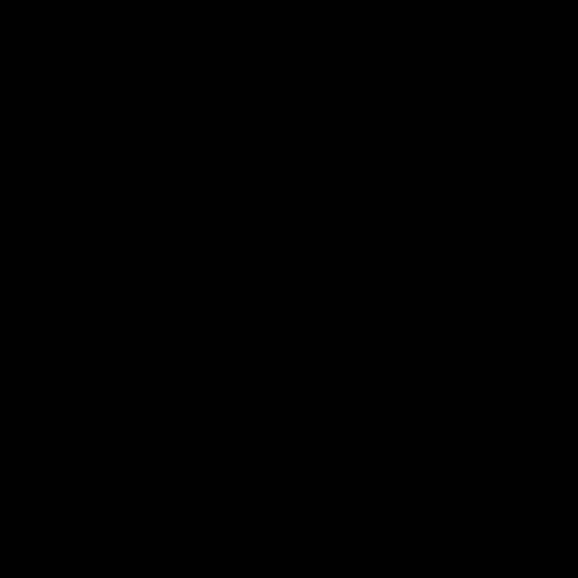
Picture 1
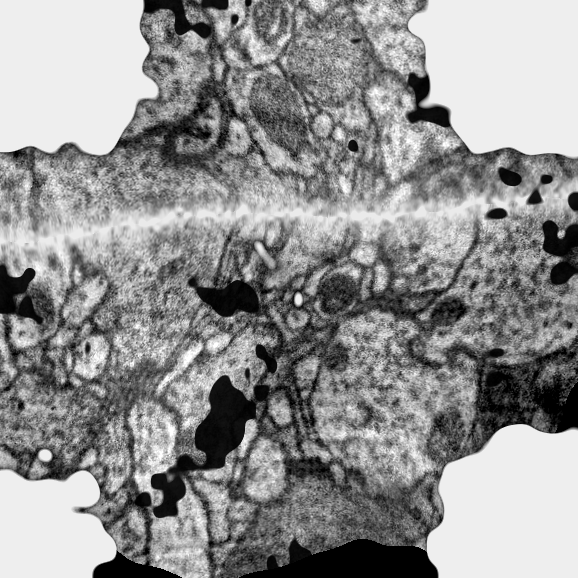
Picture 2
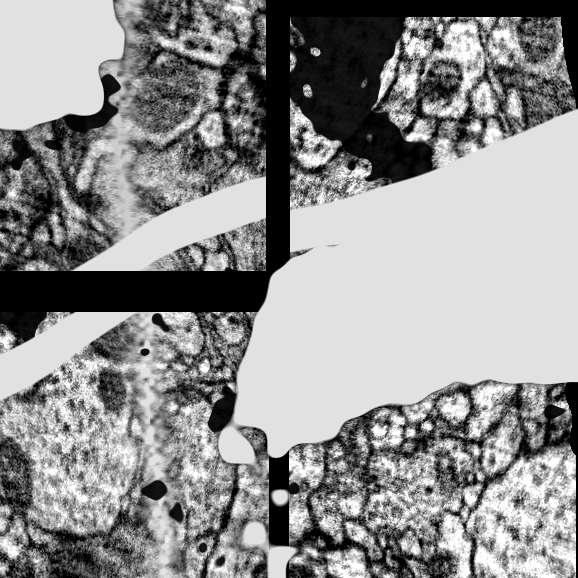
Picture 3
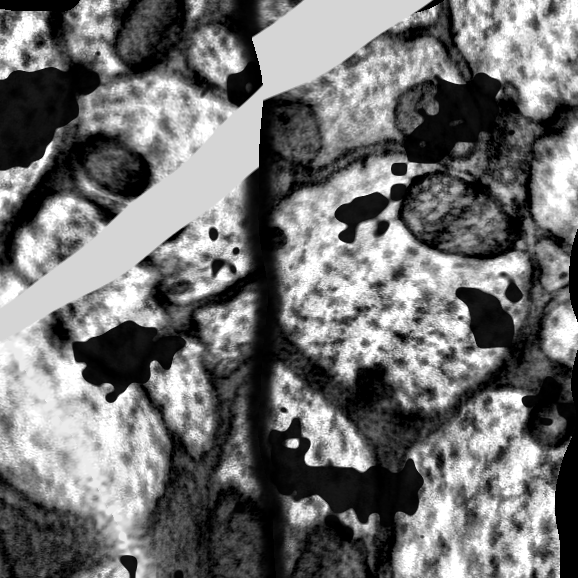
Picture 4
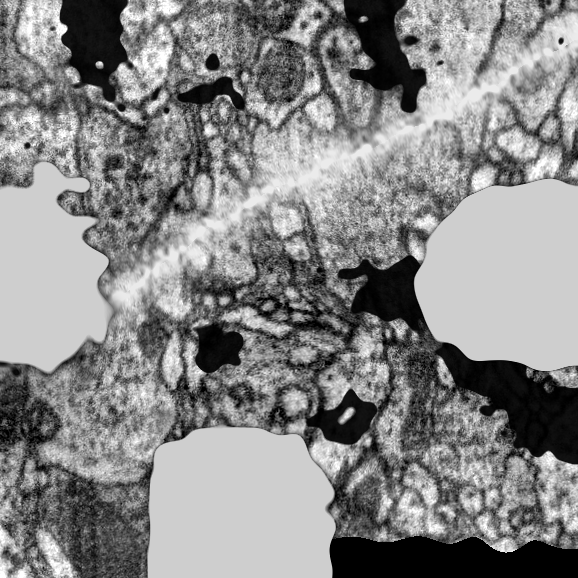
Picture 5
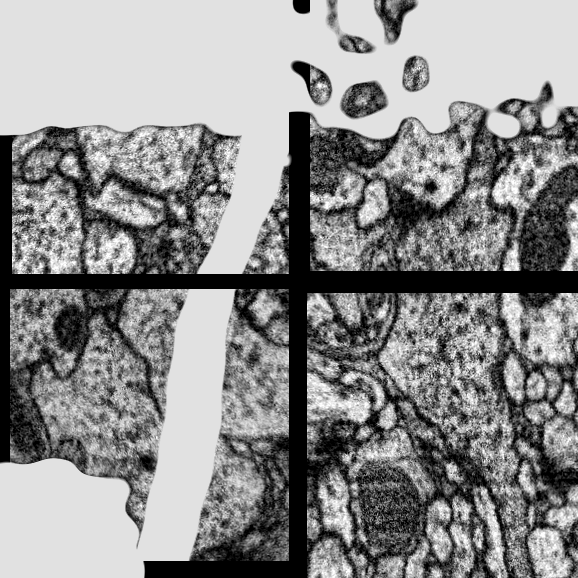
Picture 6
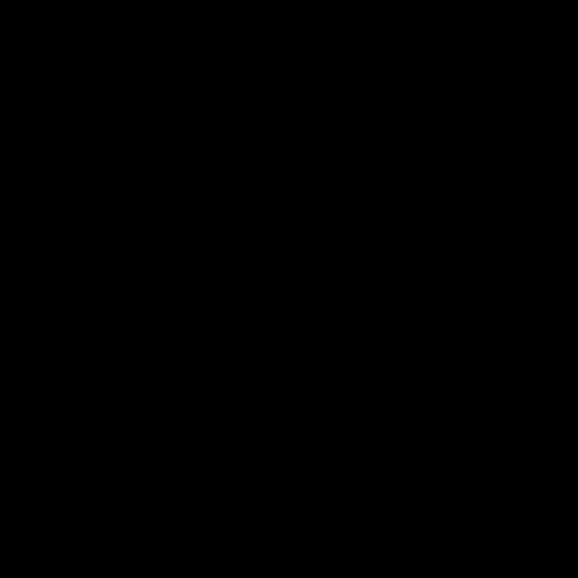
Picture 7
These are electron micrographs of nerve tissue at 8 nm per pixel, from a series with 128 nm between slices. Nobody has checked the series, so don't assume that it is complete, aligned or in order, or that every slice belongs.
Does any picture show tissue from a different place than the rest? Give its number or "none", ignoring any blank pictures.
4

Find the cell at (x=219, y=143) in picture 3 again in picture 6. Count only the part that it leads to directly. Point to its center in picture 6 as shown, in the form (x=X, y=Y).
(x=375, y=206)

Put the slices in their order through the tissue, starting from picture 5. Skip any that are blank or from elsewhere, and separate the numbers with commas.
5, 3, 2, 6

